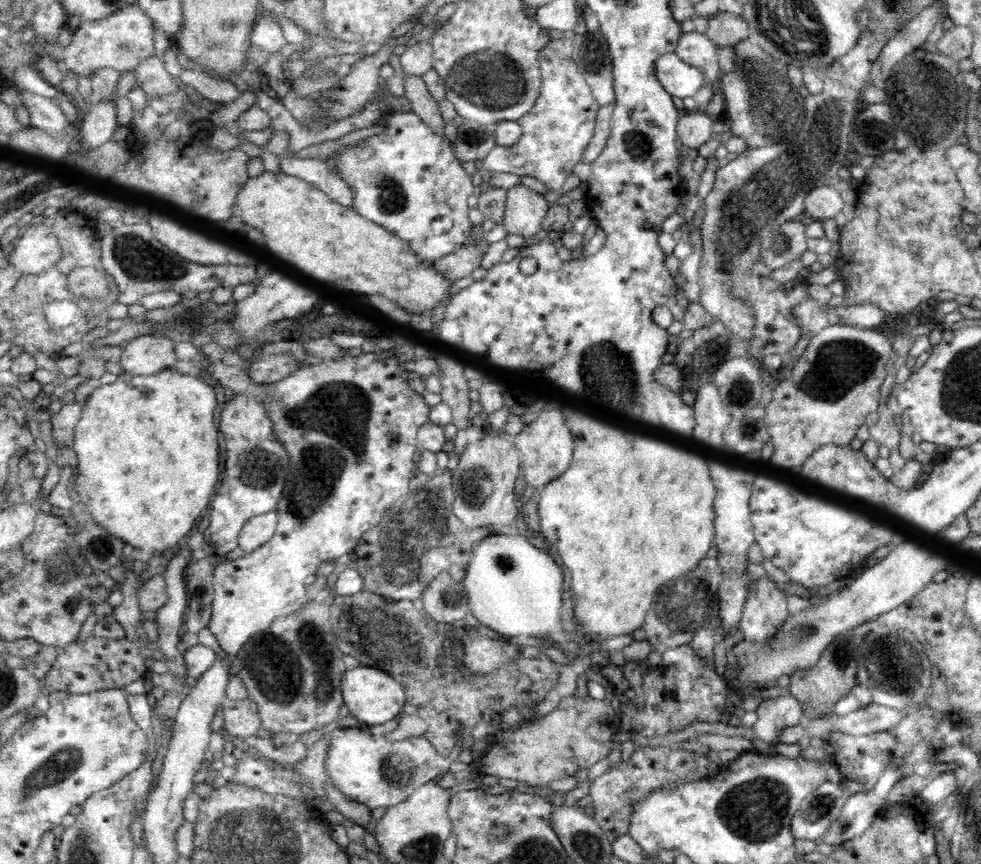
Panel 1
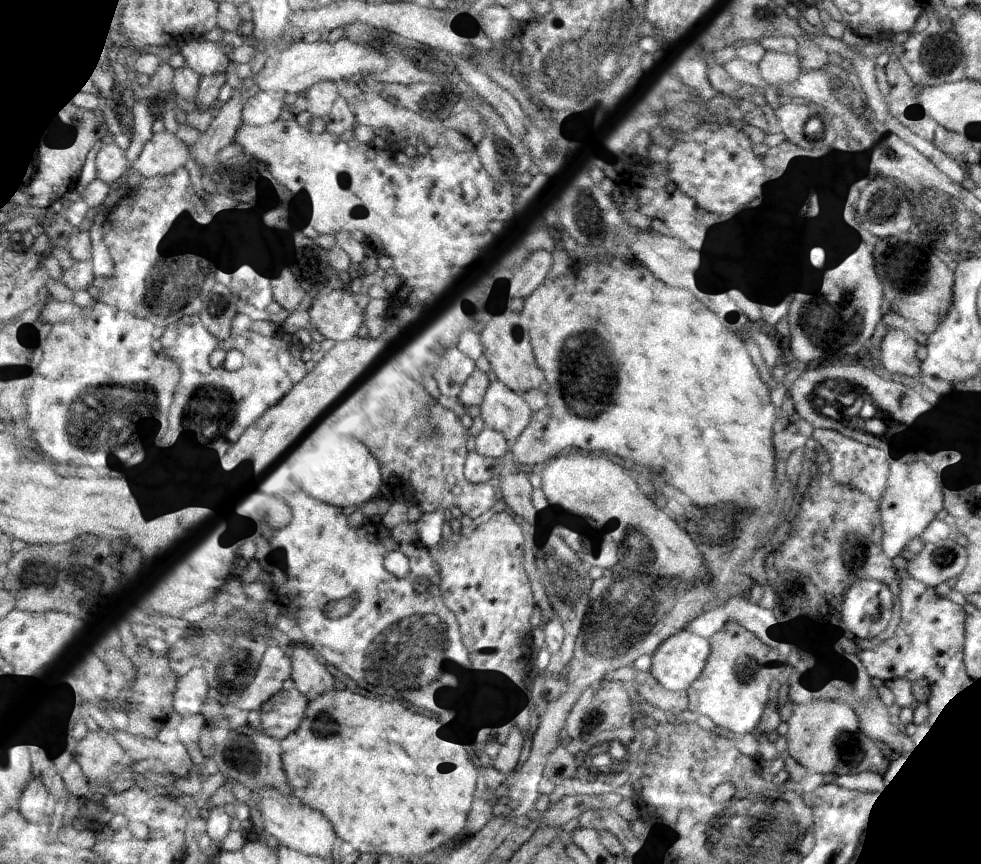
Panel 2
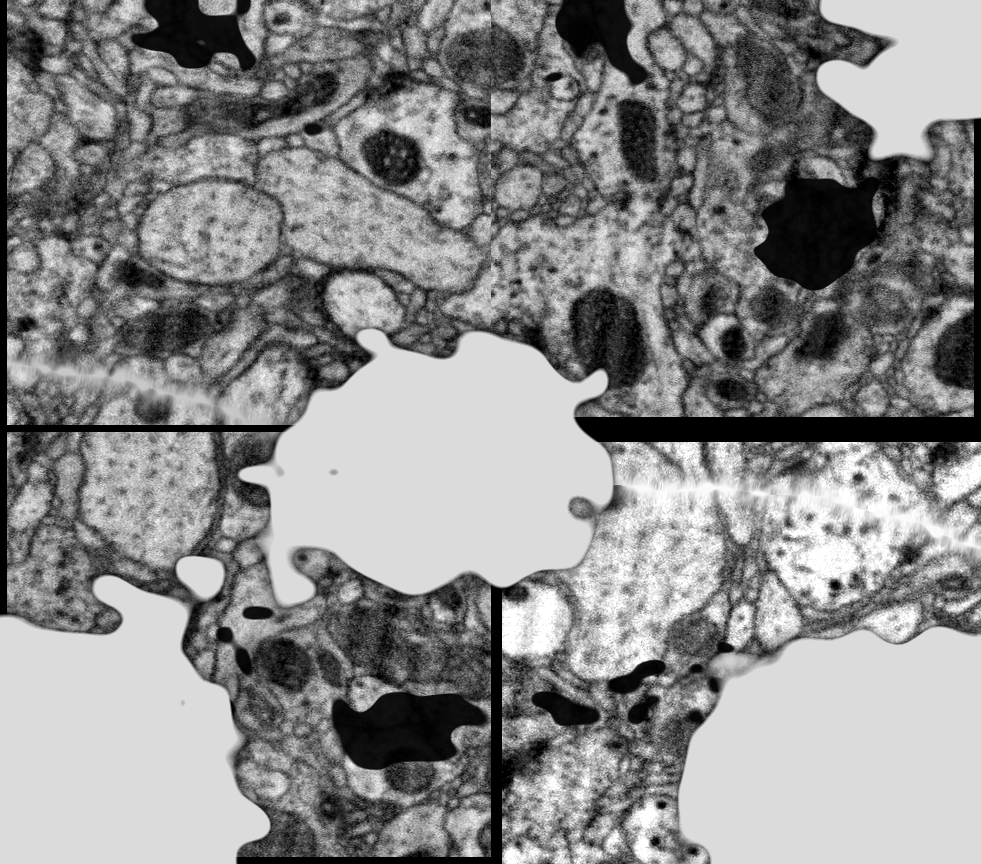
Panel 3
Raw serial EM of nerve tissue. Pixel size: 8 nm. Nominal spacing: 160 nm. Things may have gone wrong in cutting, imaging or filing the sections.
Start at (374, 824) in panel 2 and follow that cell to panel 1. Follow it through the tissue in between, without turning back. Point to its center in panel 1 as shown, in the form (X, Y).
(148, 451)

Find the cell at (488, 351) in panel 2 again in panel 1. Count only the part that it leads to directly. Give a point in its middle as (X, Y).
(548, 447)

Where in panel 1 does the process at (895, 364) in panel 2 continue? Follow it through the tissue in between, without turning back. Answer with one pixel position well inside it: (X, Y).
(775, 714)

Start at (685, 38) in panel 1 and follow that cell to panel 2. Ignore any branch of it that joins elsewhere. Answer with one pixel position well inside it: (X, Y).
(297, 70)

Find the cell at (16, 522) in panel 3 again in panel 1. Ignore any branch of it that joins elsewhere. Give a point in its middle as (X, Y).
(11, 529)

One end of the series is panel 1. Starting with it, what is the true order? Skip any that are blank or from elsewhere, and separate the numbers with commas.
1, 3, 2

